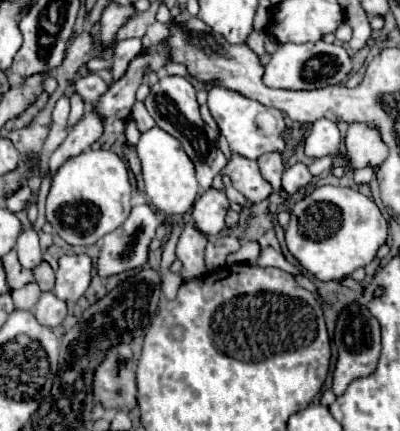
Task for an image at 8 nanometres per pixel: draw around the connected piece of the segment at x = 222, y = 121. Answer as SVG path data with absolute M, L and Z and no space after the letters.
M211 88L207 106L209 106L211 116L215 118L221 134L227 138L231 152L257 160L261 154L285 150L285 142L281 138L281 134L285 130L285 116L281 110L263 106L255 100L249 100L241 94L233 92L233 90L225 90L225 88Z

